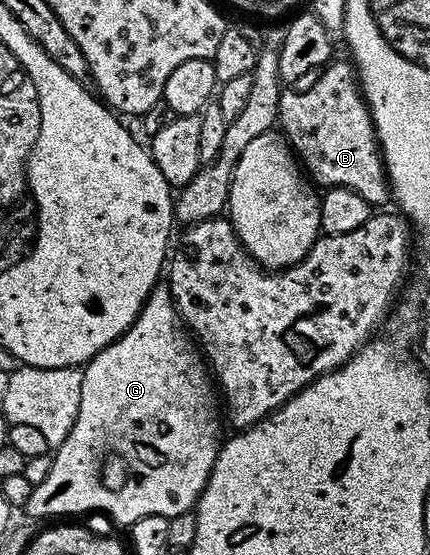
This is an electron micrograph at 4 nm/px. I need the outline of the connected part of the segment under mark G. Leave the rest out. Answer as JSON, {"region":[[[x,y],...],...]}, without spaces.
{"region":[[[166,285],[155,286],[149,293],[149,297],[143,302],[143,308],[139,310],[139,315],[133,321],[131,328],[120,339],[113,341],[105,349],[101,349],[101,353],[92,357],[82,370],[80,408],[77,409],[76,420],[73,421],[72,429],[65,437],[64,443],[54,448],[51,455],[49,477],[45,477],[45,481],[41,481],[41,485],[31,488],[31,496],[25,508],[26,514],[31,514],[30,518],[38,521],[37,519],[47,519],[50,515],[79,517],[75,515],[81,514],[82,511],[104,511],[105,514],[112,515],[117,522],[130,525],[136,523],[141,517],[160,515],[169,520],[177,513],[192,510],[198,503],[199,494],[205,489],[215,459],[219,456],[221,446],[219,415],[221,419],[221,407],[217,402],[217,387],[213,382],[208,364],[205,362],[205,356],[197,346],[191,332],[187,330],[187,324],[179,315],[171,296],[170,287]]]}

